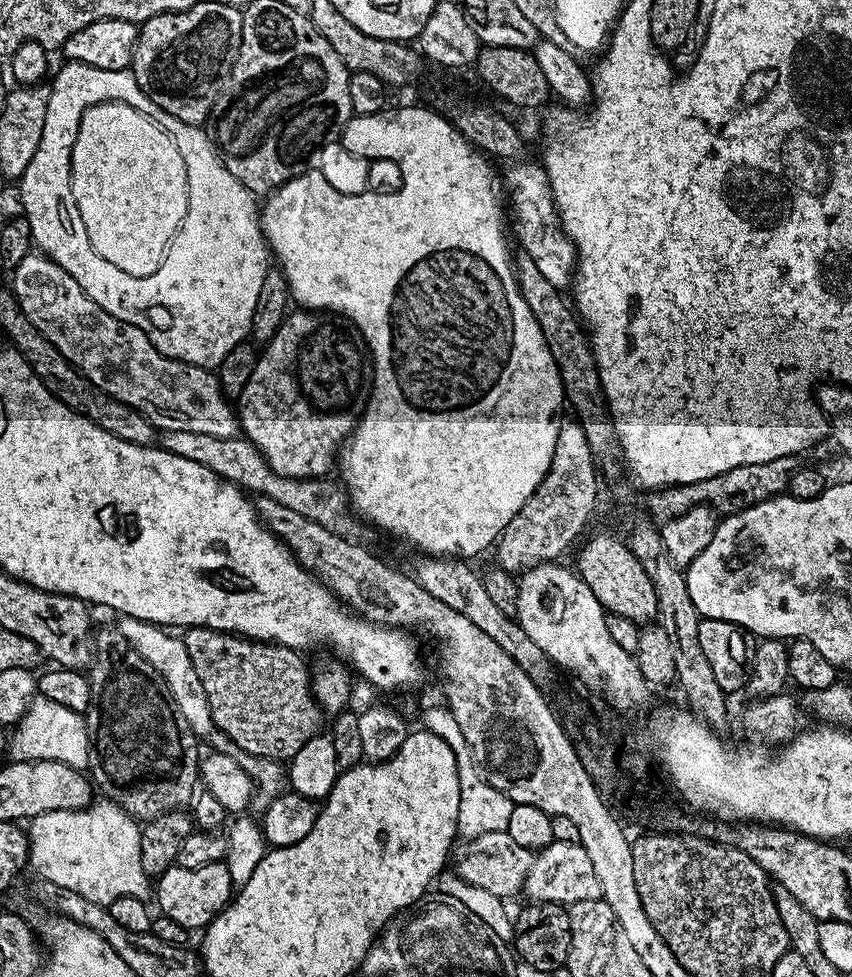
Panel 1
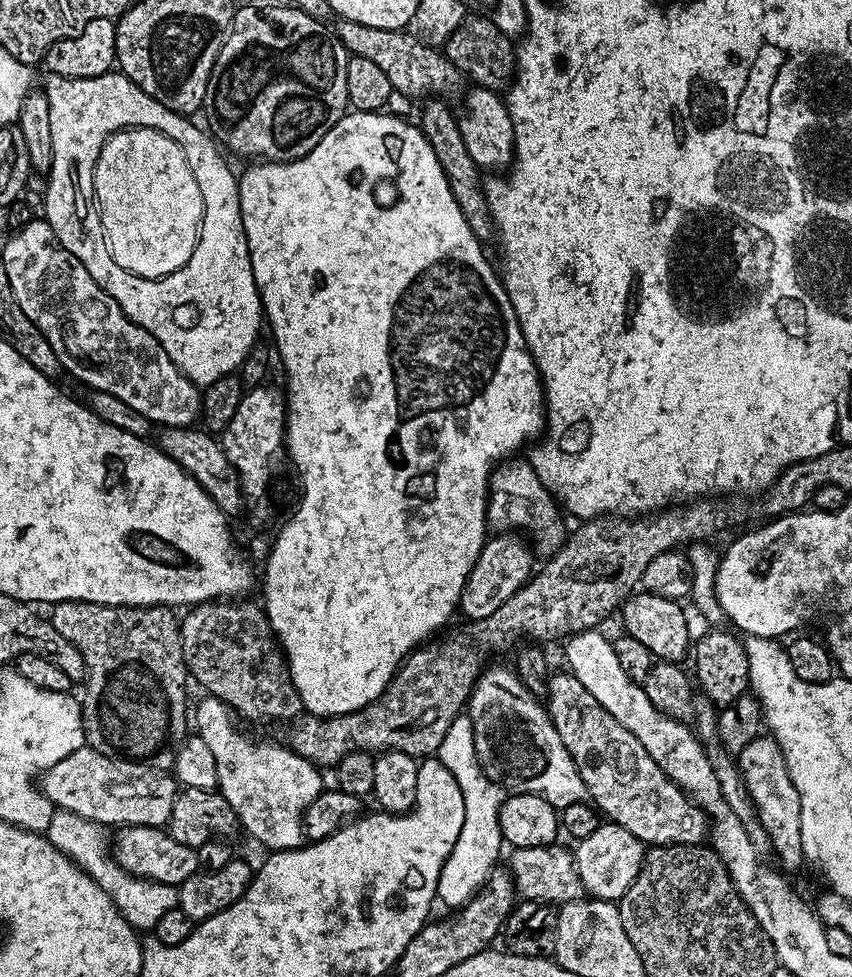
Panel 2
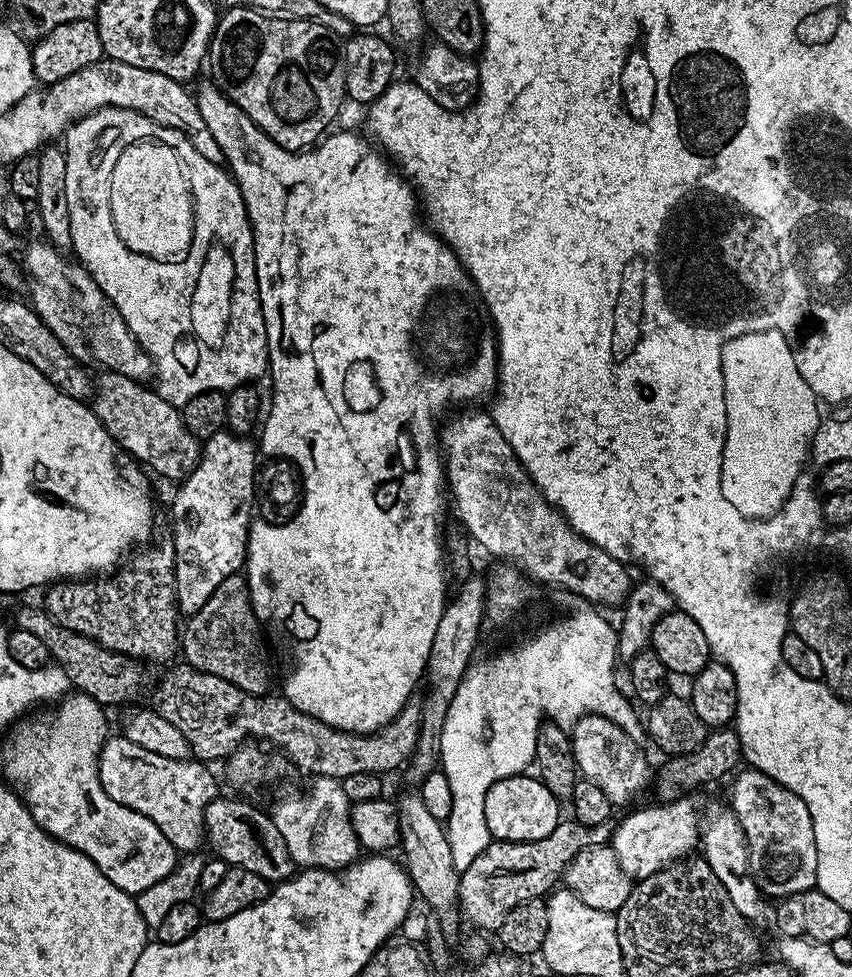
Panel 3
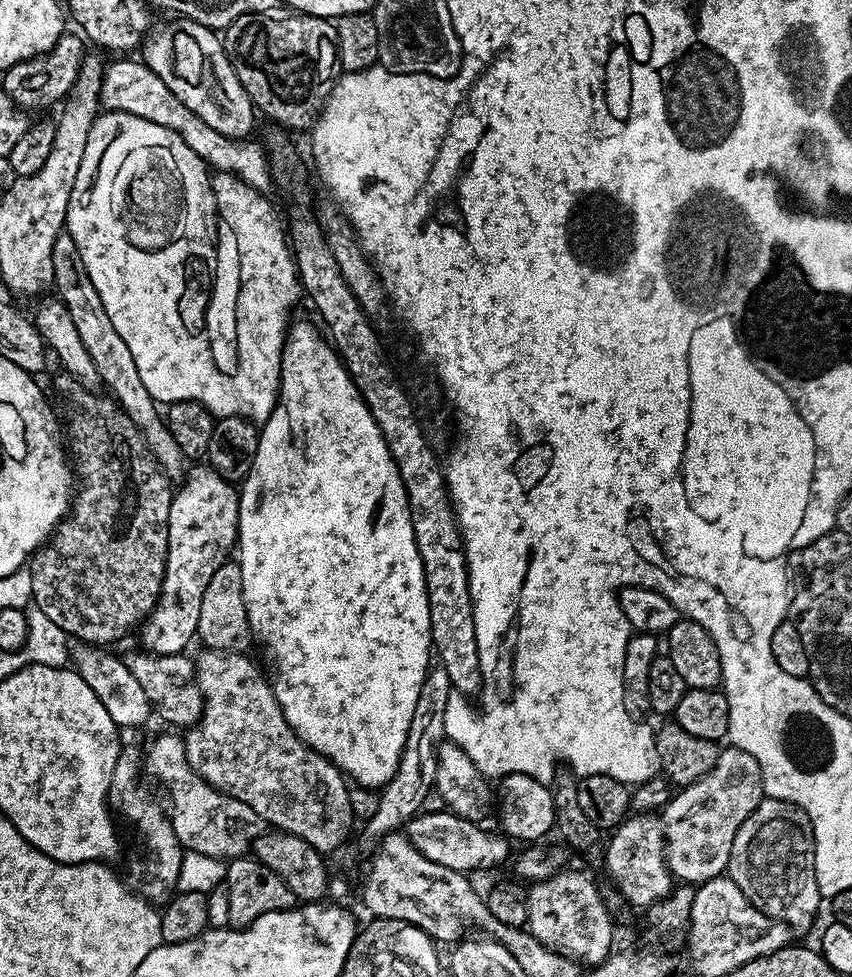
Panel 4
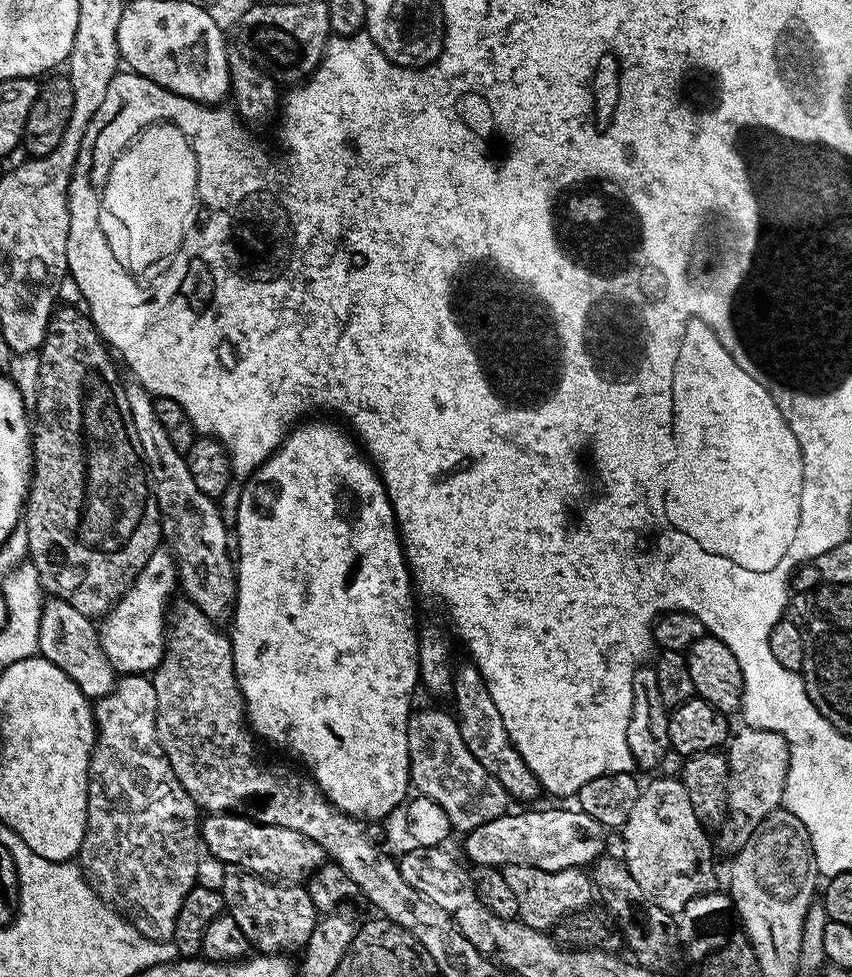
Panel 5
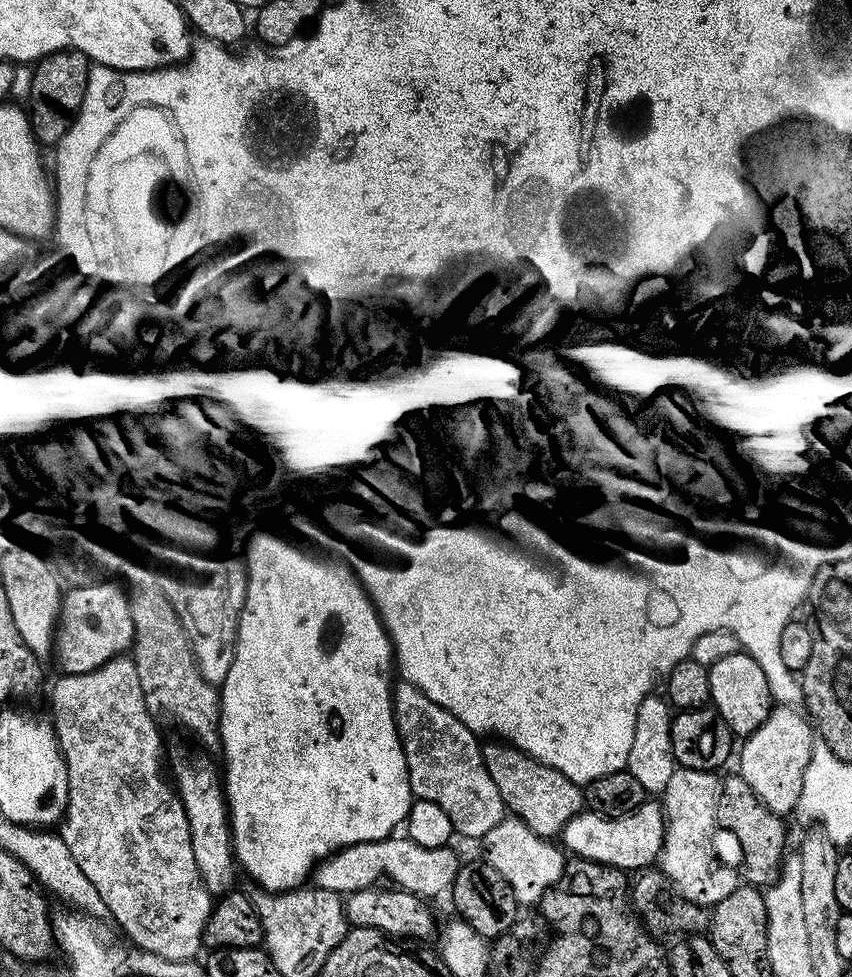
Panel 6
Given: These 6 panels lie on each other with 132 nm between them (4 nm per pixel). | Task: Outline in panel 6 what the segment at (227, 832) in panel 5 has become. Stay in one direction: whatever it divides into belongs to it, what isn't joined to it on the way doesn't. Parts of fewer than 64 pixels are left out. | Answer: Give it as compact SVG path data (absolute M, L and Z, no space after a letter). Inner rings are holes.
M407 838L396 839L362 842L333 852L328 859L321 860L316 865L314 869L315 887L347 894L363 888L371 888L378 878L386 875L392 880L395 887L412 892L421 898L433 898L432 896L438 895L439 892L447 893L451 889L456 872L462 866L462 860L451 852L451 847L427 848L418 846L418 842Z

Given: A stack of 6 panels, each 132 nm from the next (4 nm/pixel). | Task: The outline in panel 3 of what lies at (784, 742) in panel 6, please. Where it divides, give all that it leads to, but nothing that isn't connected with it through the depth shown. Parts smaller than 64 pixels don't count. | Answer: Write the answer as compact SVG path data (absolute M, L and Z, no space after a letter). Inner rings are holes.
M681 798L671 802L661 803L660 808L640 808L637 812L632 812L619 825L615 825L610 841L610 847L616 855L616 863L622 866L622 870L627 876L632 877L633 881L645 880L650 874L654 874L663 868L669 868L677 860L683 860L697 851L698 845L702 840L702 828L696 824L696 808L688 798Z

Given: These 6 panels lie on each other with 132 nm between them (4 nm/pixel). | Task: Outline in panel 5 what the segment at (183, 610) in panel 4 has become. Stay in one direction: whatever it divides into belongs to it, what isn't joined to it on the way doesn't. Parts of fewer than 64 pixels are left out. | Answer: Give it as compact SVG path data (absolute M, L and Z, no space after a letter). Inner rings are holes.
M161 546L132 577L122 599L99 621L100 645L117 674L143 676L156 671L164 657L170 615L168 596L175 597L177 592L177 560L167 547Z

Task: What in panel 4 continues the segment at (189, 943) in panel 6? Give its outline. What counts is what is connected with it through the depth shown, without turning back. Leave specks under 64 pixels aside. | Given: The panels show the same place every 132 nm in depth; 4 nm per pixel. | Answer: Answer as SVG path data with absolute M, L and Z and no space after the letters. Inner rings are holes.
M128 747L121 751L112 771L112 781L108 787L108 803L113 809L120 808L121 814L128 816L129 822L136 827L137 834L144 839L144 848L148 853L145 854L144 861L140 864L144 877L140 880L138 892L149 901L157 902L156 900L160 899L163 901L176 888L176 879L179 878L179 868L182 866L186 849L181 846L174 834L169 813L165 809L163 812L144 793L144 788L140 785L140 764L142 768L141 753L139 756L134 749Z

